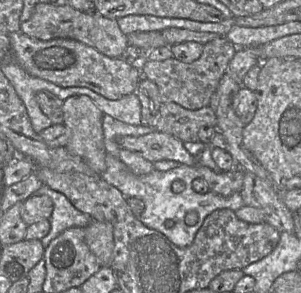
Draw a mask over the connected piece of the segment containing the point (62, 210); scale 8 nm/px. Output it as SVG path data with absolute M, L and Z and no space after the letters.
M42 185L33 195L47 195L53 202L53 211L49 218L50 230L41 239L44 249L64 230L72 227L87 227L92 217L76 209L66 196L58 191Z

